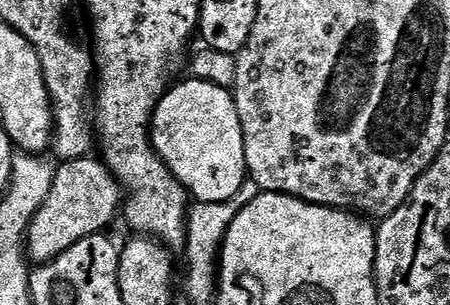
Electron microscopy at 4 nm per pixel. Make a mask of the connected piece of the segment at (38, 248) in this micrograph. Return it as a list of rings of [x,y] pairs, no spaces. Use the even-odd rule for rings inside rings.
[[[93,156],[71,158],[60,163],[53,175],[50,194],[43,200],[43,208],[33,217],[27,235],[27,254],[34,263],[52,262],[71,244],[92,234],[108,231],[113,217],[123,206],[123,191],[105,163]]]

